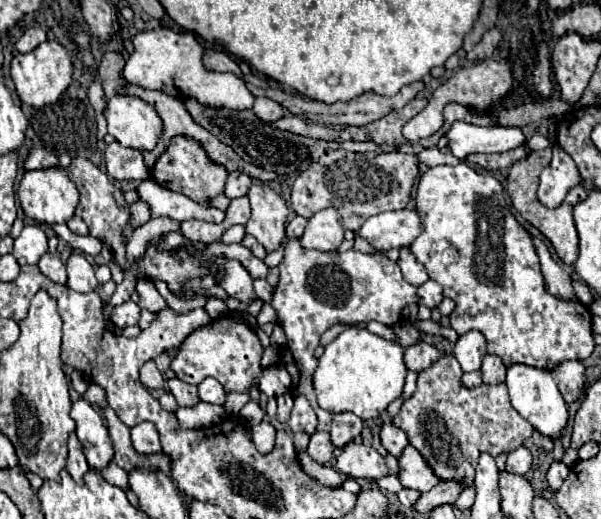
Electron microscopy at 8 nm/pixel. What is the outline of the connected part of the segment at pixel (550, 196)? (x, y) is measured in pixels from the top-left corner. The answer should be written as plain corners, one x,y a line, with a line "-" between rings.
553,145
553,159
539,177
537,199
545,207
555,209
561,205
567,191
571,187
579,185
579,181
581,181
581,175
577,171
573,159
559,145

